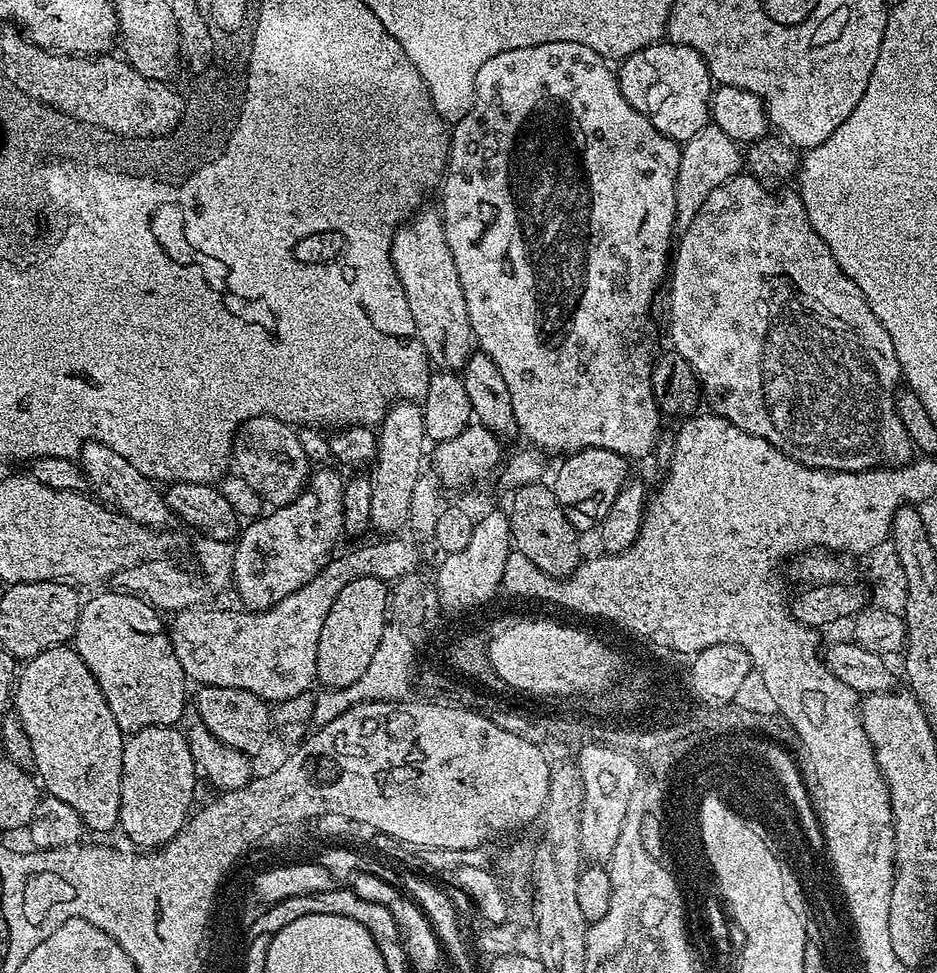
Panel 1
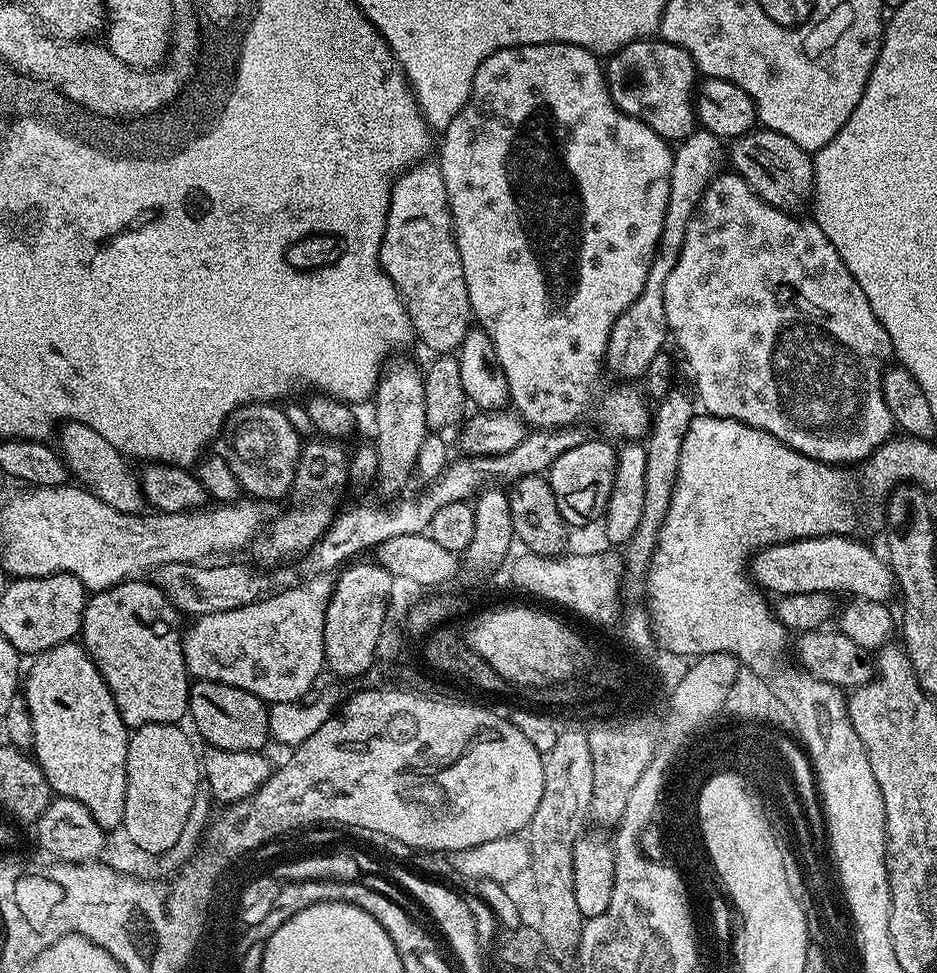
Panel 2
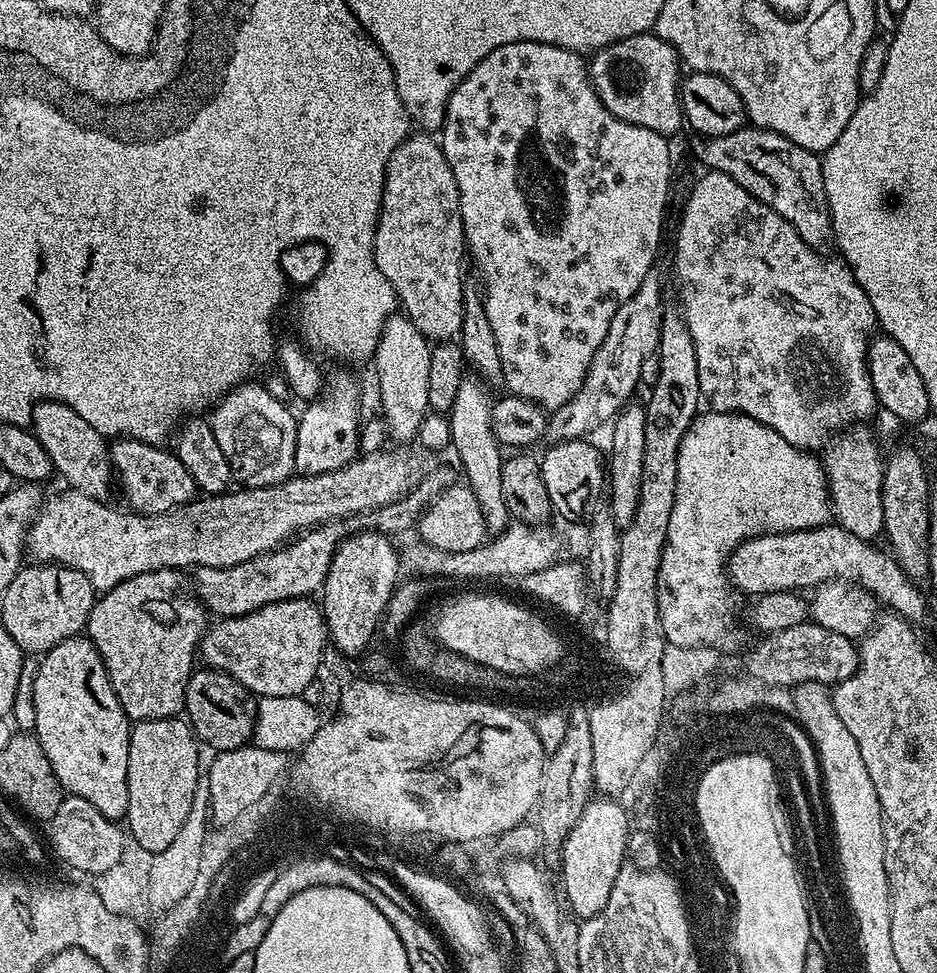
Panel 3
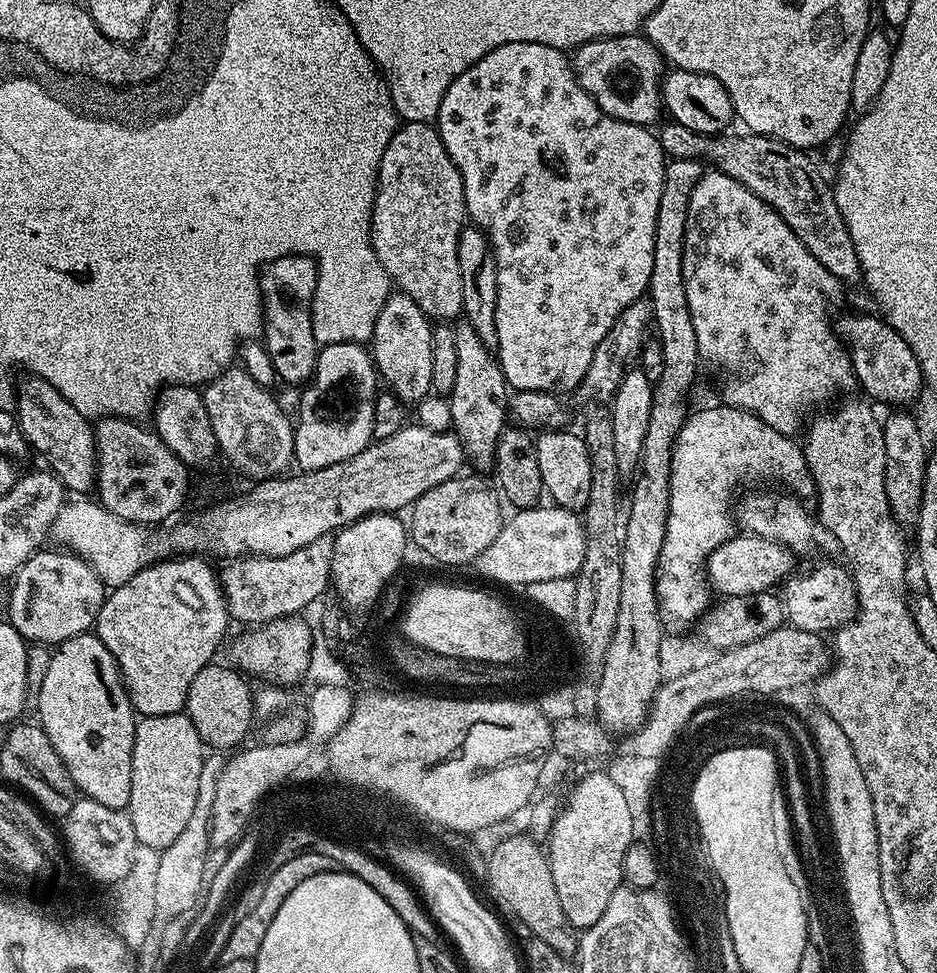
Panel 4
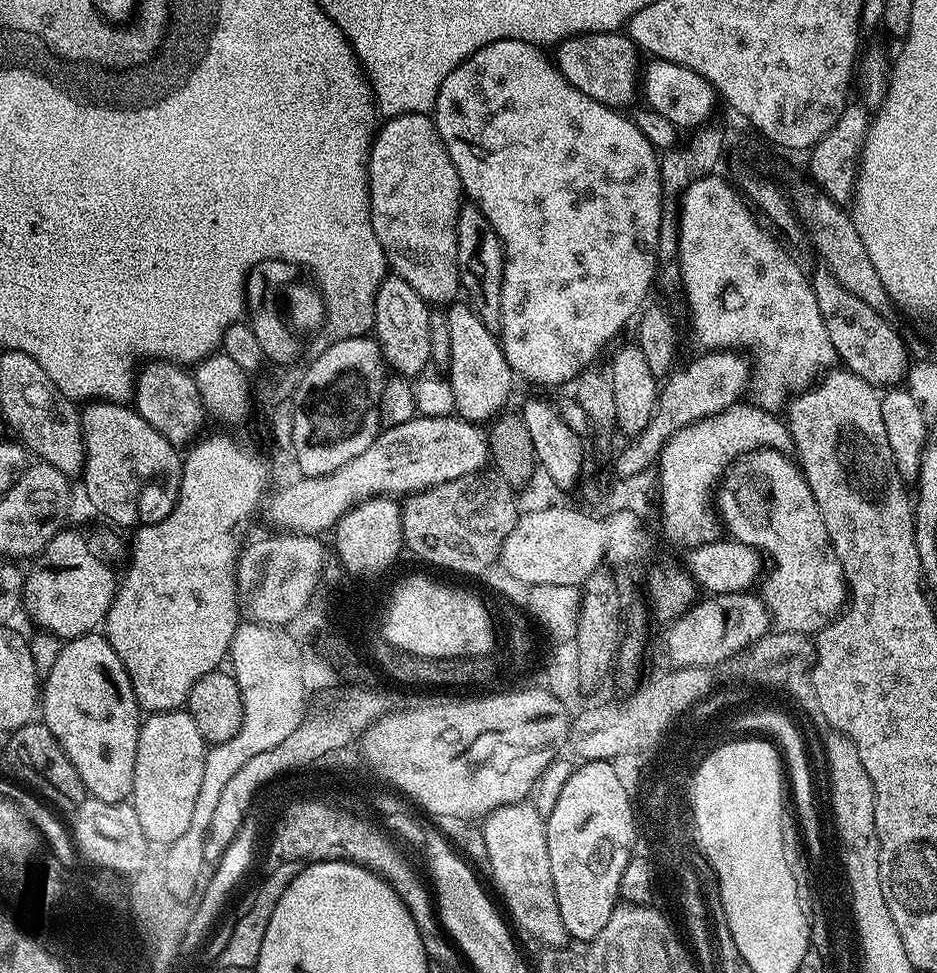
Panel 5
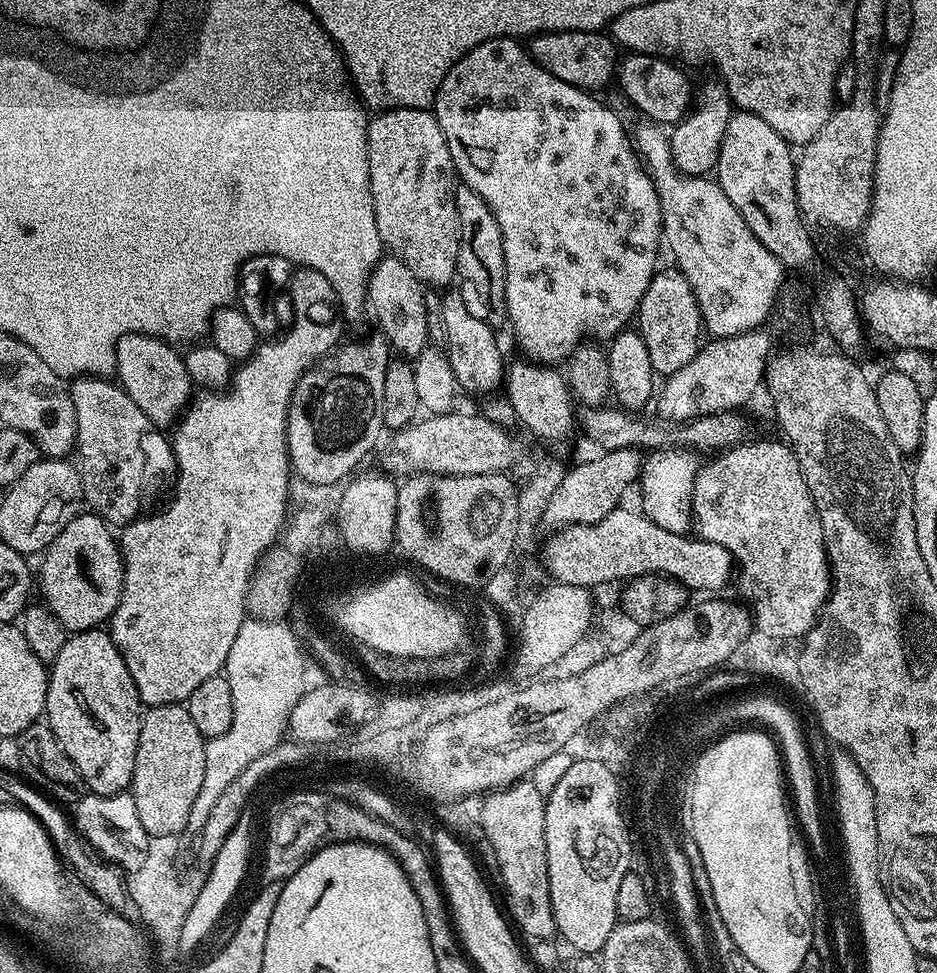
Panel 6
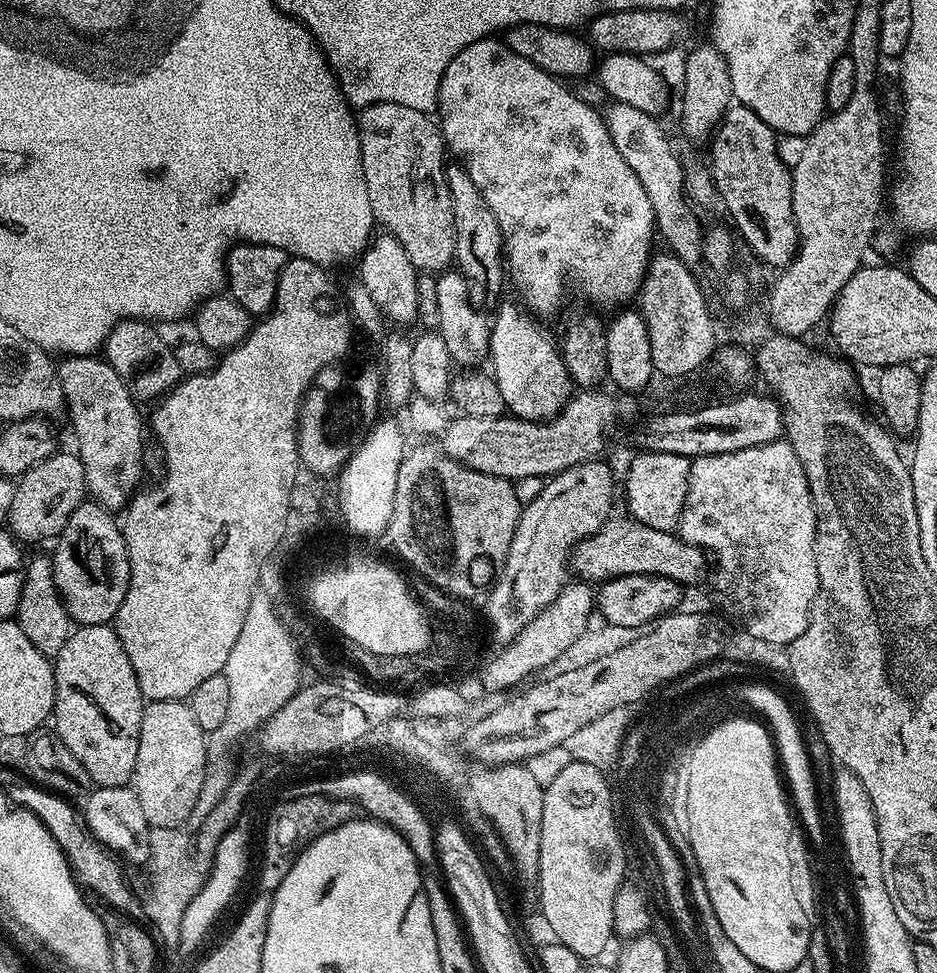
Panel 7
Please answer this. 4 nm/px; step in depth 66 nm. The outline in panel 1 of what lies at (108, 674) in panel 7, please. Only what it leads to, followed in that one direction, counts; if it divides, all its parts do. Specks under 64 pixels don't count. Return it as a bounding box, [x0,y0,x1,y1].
[14,647,126,833]

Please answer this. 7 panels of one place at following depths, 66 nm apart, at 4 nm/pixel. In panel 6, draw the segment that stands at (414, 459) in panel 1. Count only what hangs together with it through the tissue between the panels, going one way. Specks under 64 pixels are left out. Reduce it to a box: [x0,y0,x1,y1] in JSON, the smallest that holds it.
[368,256,429,358]

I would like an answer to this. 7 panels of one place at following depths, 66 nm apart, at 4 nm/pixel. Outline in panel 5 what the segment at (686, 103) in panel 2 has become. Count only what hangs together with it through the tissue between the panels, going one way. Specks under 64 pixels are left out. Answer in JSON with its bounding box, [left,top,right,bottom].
[554,31,642,109]

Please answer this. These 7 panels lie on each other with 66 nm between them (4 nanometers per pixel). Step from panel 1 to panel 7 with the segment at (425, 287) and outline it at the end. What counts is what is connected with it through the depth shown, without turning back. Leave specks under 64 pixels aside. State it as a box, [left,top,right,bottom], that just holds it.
[358,104,456,274]

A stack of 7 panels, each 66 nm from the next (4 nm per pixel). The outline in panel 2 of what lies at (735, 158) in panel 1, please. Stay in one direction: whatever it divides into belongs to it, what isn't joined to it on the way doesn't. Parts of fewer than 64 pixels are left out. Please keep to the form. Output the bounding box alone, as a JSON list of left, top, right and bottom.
[604,130,725,382]

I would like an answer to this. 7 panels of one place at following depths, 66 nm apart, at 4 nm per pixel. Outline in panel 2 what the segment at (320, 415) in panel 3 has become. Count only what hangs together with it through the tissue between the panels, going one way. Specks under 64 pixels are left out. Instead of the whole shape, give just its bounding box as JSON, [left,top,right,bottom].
[250,438,349,565]

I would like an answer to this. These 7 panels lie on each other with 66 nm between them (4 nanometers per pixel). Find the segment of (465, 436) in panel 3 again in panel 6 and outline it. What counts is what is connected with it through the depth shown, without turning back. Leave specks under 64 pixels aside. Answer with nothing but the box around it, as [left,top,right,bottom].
[442,291,506,398]

